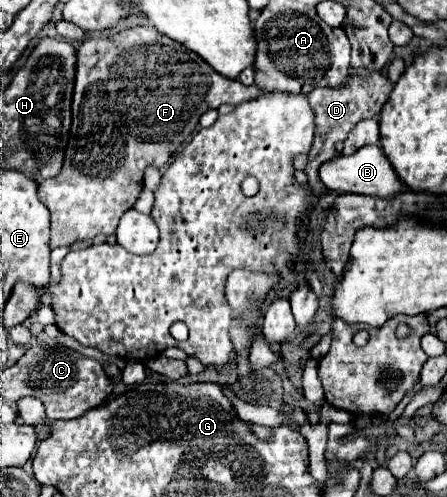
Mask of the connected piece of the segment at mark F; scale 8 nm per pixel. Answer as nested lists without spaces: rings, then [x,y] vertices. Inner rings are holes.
[[[137,26],[131,30],[121,30],[119,34],[111,36],[111,38],[89,38],[85,40],[79,50],[77,50],[77,62],[75,62],[75,90],[73,90],[73,138],[67,144],[65,150],[65,164],[59,176],[45,180],[43,184],[39,184],[39,200],[49,208],[51,212],[51,248],[57,246],[71,246],[77,240],[89,240],[95,238],[97,234],[115,234],[119,218],[123,216],[125,210],[133,208],[139,192],[141,192],[141,180],[143,180],[143,170],[149,164],[155,164],[157,168],[165,166],[167,160],[175,154],[175,150],[189,140],[189,136],[193,134],[193,130],[199,124],[199,118],[209,110],[209,108],[219,108],[221,104],[241,104],[247,100],[253,100],[257,96],[261,96],[263,92],[257,90],[257,86],[243,86],[239,80],[229,80],[221,74],[217,74],[209,64],[205,64],[205,60],[201,56],[197,56],[195,52],[187,50],[185,46],[181,46],[179,42],[173,42],[171,38],[163,36],[161,32],[157,32],[153,26]]]

